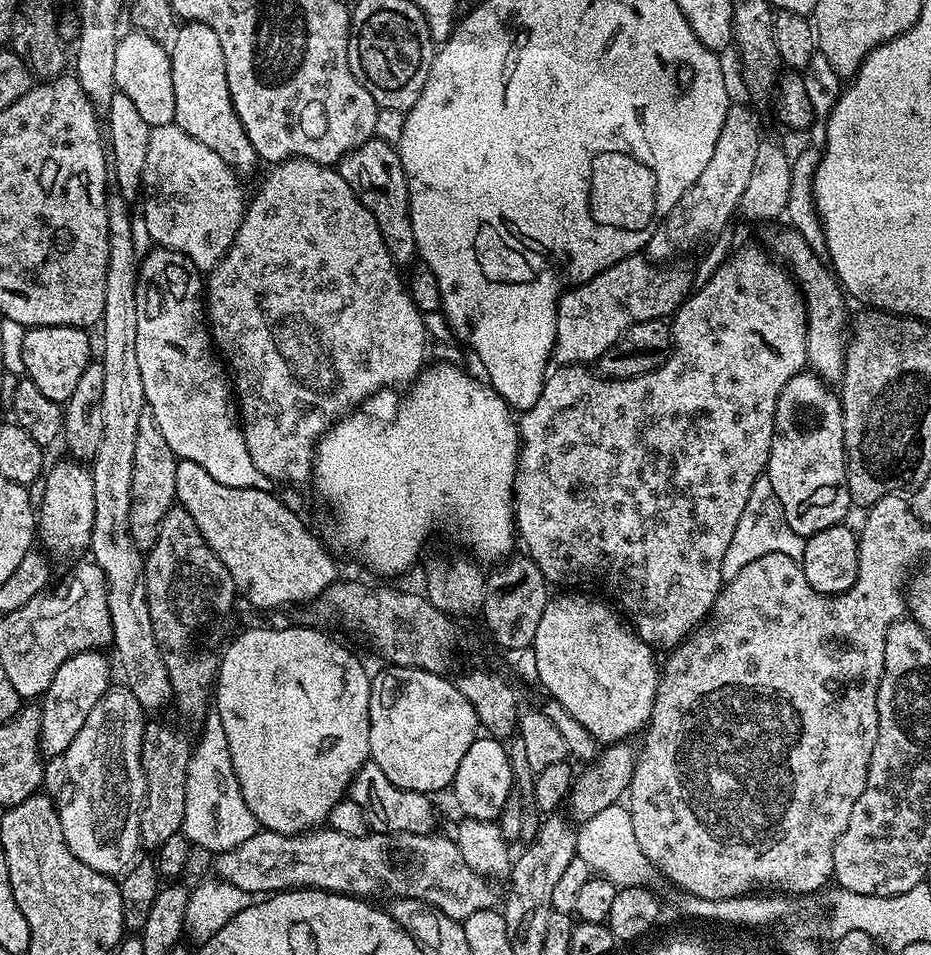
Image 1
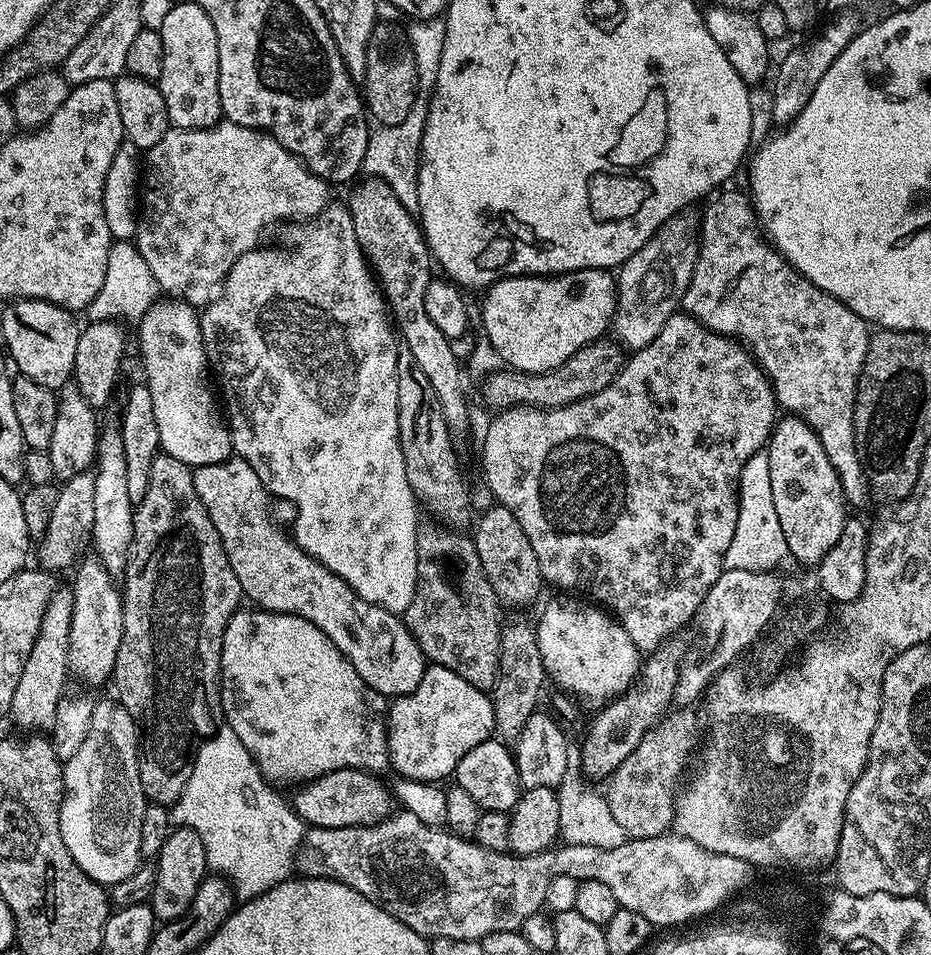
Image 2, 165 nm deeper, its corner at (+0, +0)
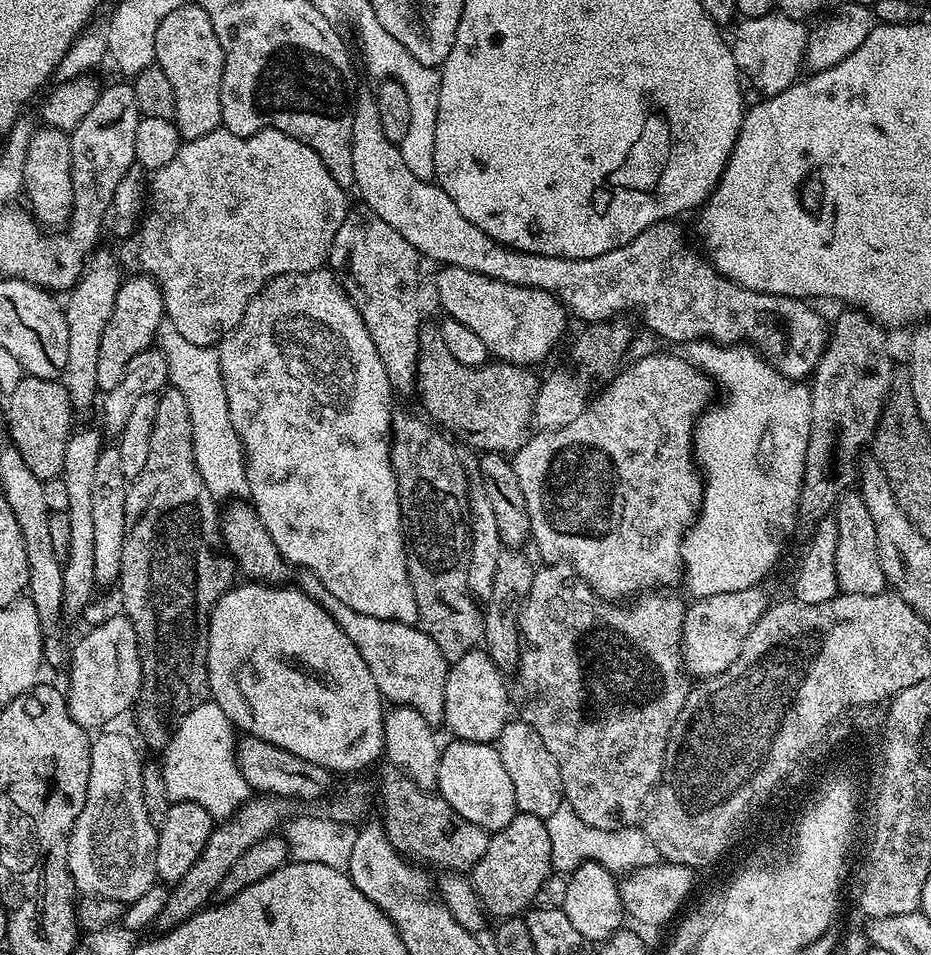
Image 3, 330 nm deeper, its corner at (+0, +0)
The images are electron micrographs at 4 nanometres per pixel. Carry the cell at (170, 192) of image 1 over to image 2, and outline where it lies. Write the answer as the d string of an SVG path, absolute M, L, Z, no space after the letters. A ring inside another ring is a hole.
M221 122L213 128L173 128L169 127L168 132L162 136L161 141L156 143L153 148L147 149L146 167L142 172L142 215L139 217L137 232L134 237L134 243L137 250L146 258L146 266L150 266L150 274L154 274L156 285L161 293L169 297L184 300L197 310L203 310L220 297L224 287L224 279L230 274L230 270L236 262L247 252L254 252L261 247L264 231L272 228L275 224L280 224L283 220L292 220L288 222L307 222L320 215L330 203L328 197L330 185L328 181L323 180L304 165L282 142L278 142L268 132L261 132L259 128L247 128L237 124Z

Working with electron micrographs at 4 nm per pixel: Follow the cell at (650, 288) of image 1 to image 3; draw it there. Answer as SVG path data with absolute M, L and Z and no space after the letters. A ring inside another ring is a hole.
M444 266L439 271L436 276L436 296L444 307L443 315L474 330L474 334L486 342L489 353L497 361L536 366L532 364L546 359L568 328L570 313L553 292L498 282L482 274L474 274L474 270Z

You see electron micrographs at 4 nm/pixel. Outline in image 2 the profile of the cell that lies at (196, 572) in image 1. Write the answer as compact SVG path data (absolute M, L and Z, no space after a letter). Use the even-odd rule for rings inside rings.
M157 454L154 458L154 462L150 466L150 478L146 486L146 494L135 505L133 540L129 544L128 565L122 575L122 595L124 598L122 646L118 646L118 658L111 679L116 680L117 694L115 693L115 695L118 697L118 702L128 711L140 735L138 751L140 753L140 777L142 778L144 795L151 803L171 806L182 794L186 782L190 782L190 774L196 761L196 749L200 747L202 738L211 736L214 725L217 723L217 721L215 722L216 716L212 713L212 707L215 709L220 702L222 638L226 634L226 626L230 622L230 618L241 607L240 600L245 599L245 594L238 582L238 574L234 574L234 570L230 566L230 558L226 558L222 538L218 534L218 530L214 530L214 522L210 522L210 514L206 514L206 506L202 506L202 498L198 498L198 490L194 490L192 468L165 454Z

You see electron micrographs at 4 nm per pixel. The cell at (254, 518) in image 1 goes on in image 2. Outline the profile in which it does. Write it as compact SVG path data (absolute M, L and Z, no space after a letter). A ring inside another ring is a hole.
M233 454L224 462L193 467L192 477L194 490L198 490L198 498L202 498L202 506L206 506L206 514L210 514L210 522L214 522L214 530L218 530L222 538L226 558L230 558L230 566L234 574L238 574L245 597L249 601L252 599L257 609L290 614L306 618L306 622L314 622L314 626L318 626L318 630L322 630L322 634L326 634L326 638L330 638L330 642L342 650L350 666L358 670L362 682L366 682L380 696L405 696L414 690L414 686L418 686L418 682L422 682L426 667L424 652L403 619L395 612L363 600L349 584L342 582L342 578L303 552L291 535L272 521L272 512L268 509L270 494L264 489L262 478L254 474L254 466L250 466L250 462Z

